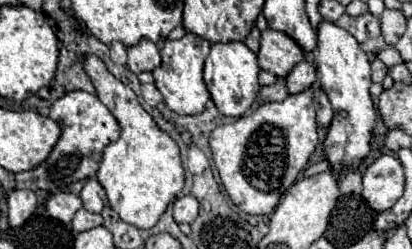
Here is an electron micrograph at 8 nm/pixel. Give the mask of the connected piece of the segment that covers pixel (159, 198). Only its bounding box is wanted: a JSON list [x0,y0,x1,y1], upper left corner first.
[83,54,185,230]

